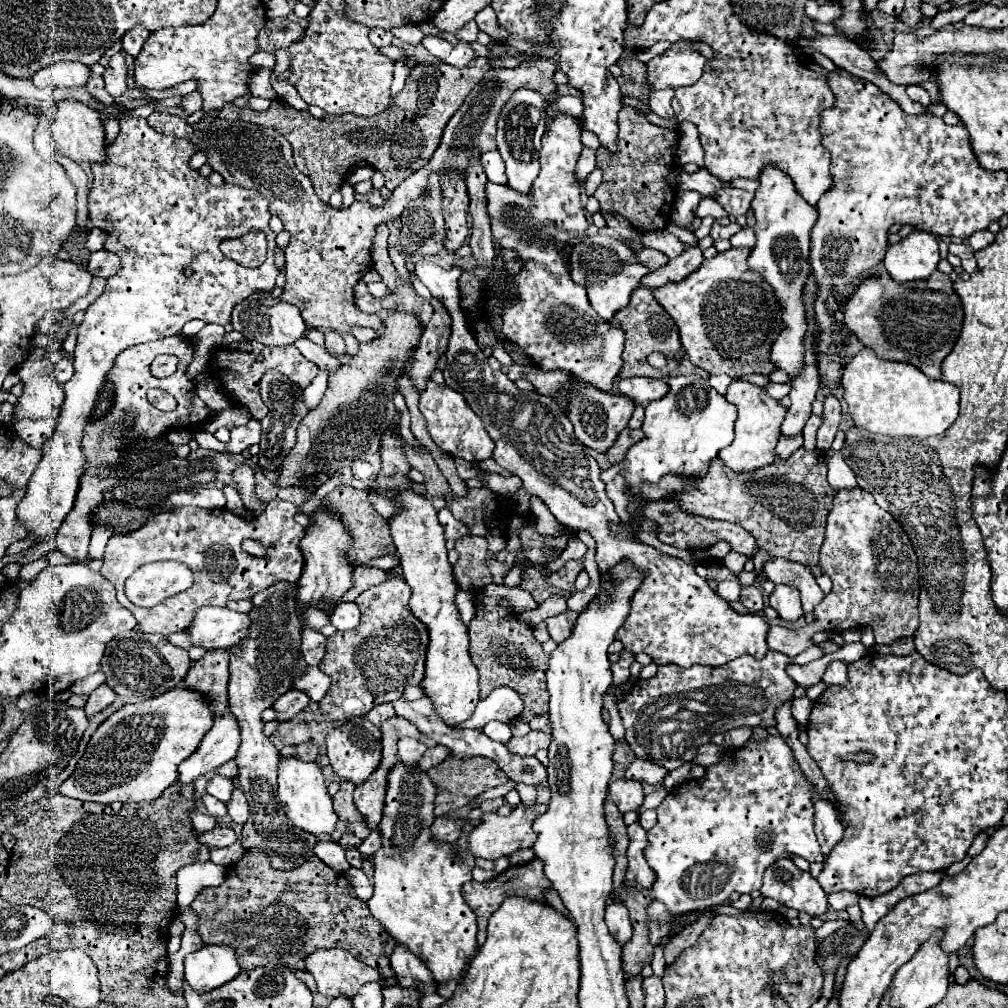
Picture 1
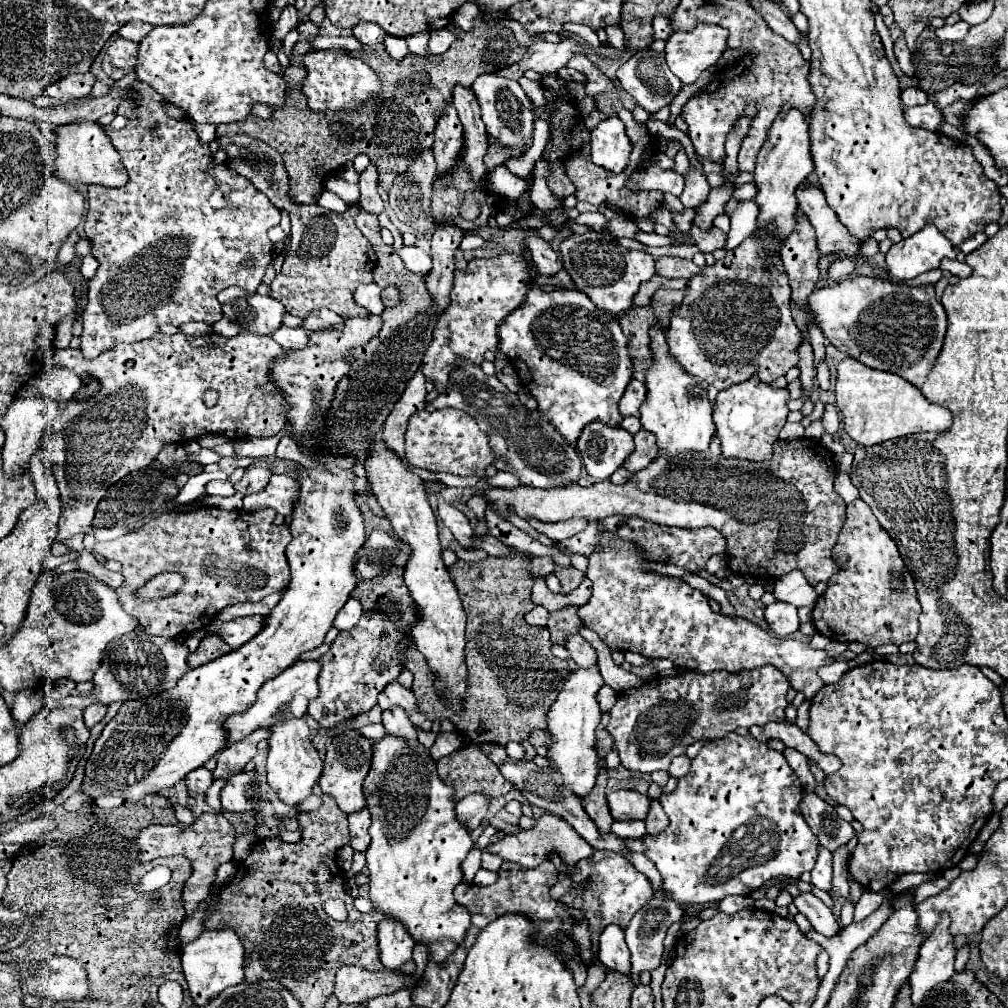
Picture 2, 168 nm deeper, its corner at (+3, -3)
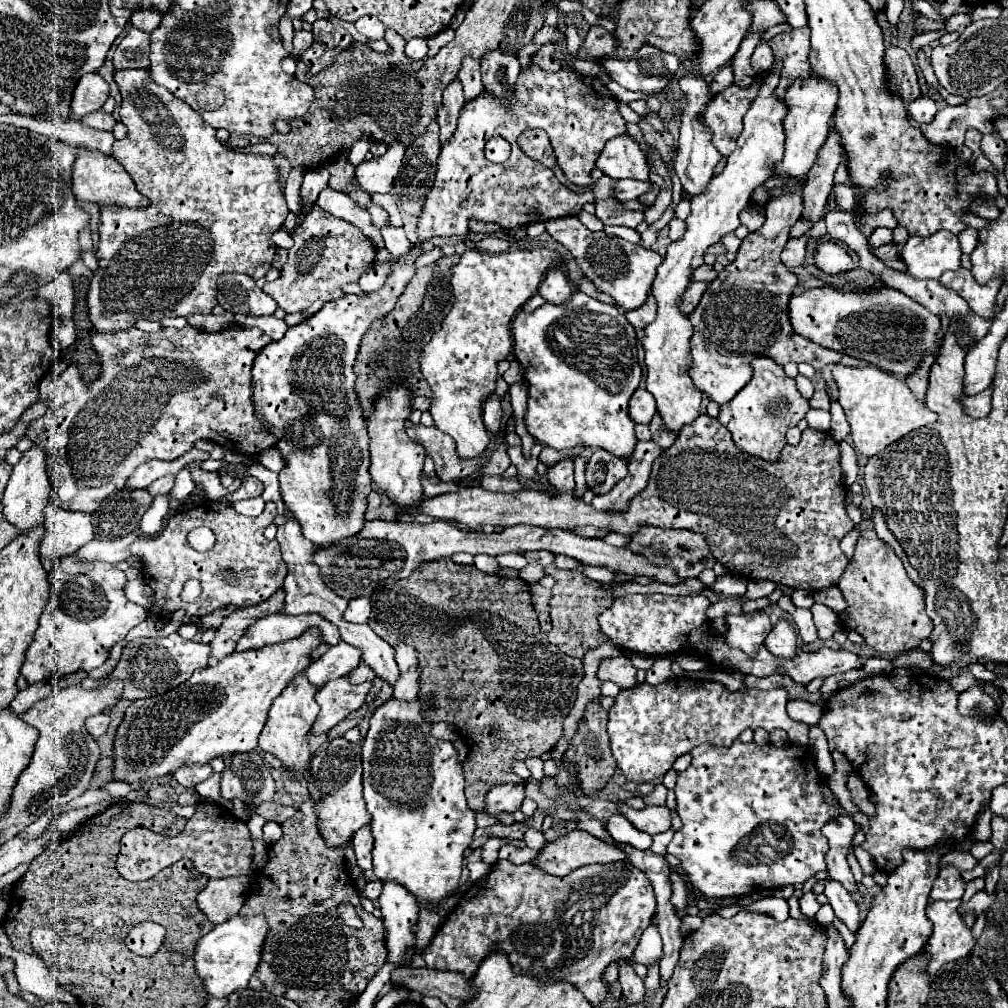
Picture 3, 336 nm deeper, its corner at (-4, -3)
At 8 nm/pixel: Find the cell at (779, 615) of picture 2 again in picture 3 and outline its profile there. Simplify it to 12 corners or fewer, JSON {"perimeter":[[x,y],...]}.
{"perimeter":[[780,620],[764,640],[774,656],[796,656],[796,632]]}

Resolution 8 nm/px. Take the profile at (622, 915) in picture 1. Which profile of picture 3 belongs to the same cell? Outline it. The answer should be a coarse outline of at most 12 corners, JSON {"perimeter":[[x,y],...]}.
{"perimeter":[[626,960],[620,966],[622,1000],[632,1006],[644,1000],[644,980]]}

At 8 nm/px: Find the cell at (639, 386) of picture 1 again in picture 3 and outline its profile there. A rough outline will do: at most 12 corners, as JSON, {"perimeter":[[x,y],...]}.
{"perimeter":[[638,388],[628,404],[630,418],[648,424],[656,414],[654,396]]}

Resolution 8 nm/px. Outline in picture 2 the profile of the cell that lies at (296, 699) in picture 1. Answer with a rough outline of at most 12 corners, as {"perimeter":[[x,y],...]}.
{"perimeter":[[267,728],[223,750],[213,778],[239,772],[257,752],[269,738]]}

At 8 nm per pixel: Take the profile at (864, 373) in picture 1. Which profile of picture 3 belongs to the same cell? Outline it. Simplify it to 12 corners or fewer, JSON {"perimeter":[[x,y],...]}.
{"perimeter":[[834,366],[852,444],[868,458],[938,420],[906,382]]}

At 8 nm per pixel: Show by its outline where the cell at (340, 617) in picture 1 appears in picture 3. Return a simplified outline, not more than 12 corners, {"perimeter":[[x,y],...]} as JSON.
{"perimeter":[[370,598],[348,602],[344,618],[348,622],[368,622]]}

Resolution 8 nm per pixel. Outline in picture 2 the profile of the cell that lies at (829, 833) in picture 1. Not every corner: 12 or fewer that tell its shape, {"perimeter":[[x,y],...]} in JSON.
{"perimeter":[[819,846],[811,884],[831,890],[831,852]]}

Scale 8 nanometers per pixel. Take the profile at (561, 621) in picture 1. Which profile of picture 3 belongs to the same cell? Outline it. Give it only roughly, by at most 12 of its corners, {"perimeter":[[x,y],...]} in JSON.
{"perimeter":[[626,656],[602,660],[598,678],[622,690],[638,684]]}

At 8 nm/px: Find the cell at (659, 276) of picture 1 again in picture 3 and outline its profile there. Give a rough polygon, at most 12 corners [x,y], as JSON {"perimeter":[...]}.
{"perimeter":[[648,296],[644,306],[626,312],[636,332],[656,318],[656,300]]}

